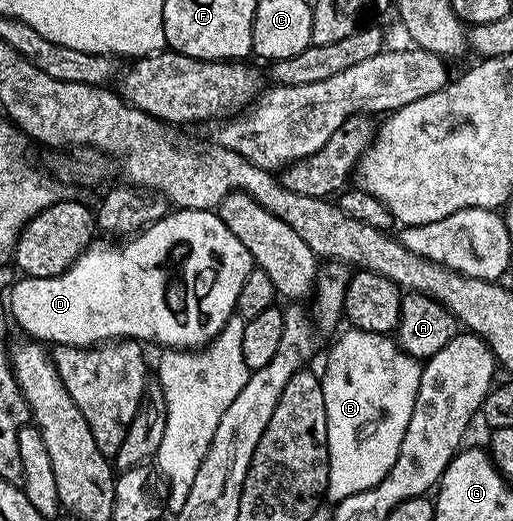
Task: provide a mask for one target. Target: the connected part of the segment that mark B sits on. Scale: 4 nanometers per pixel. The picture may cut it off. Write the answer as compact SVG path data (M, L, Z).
M351 327L330 348L326 356L326 373L321 373L322 389L324 390L324 410L328 418L328 450L330 451L330 477L326 487L325 499L337 502L348 498L352 494L360 494L372 486L376 486L392 470L396 458L400 454L400 442L404 442L404 430L408 430L408 422L412 418L412 406L416 402L416 390L420 386L422 377L422 364L413 360L389 335L380 332L365 332L356 327Z

